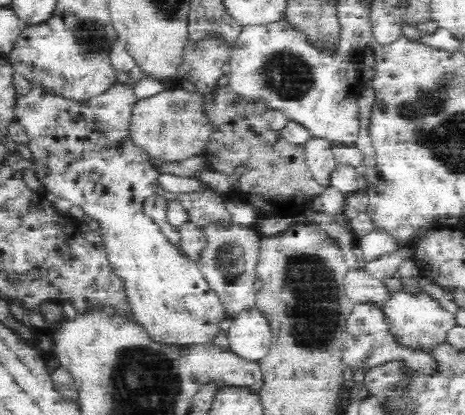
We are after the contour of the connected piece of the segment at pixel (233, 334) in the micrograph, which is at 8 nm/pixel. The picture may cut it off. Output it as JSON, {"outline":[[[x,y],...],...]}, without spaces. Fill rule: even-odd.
{"outline":[[[256,306],[237,314],[225,334],[229,349],[250,362],[259,362],[271,345],[268,319],[264,318]]]}

